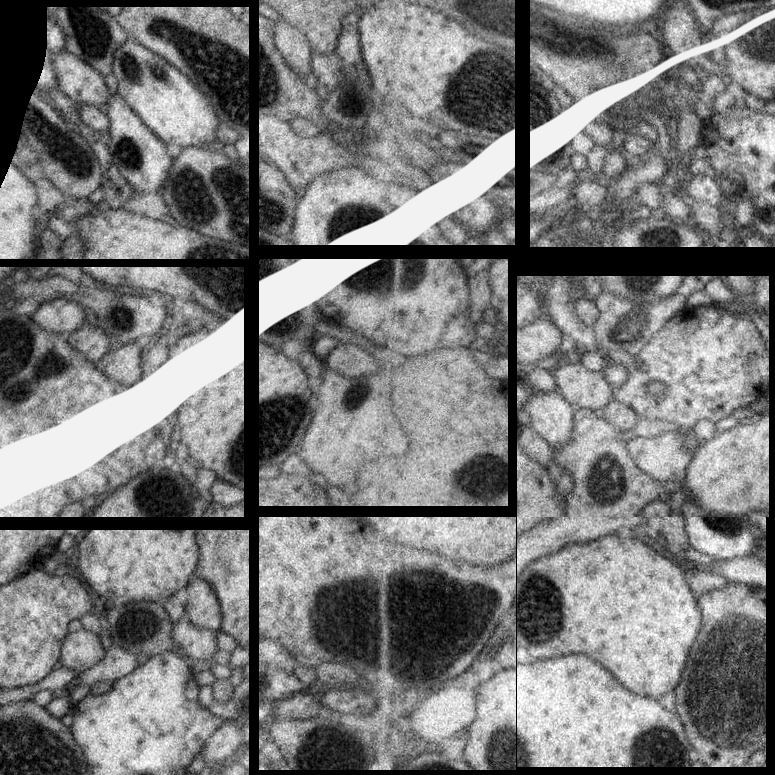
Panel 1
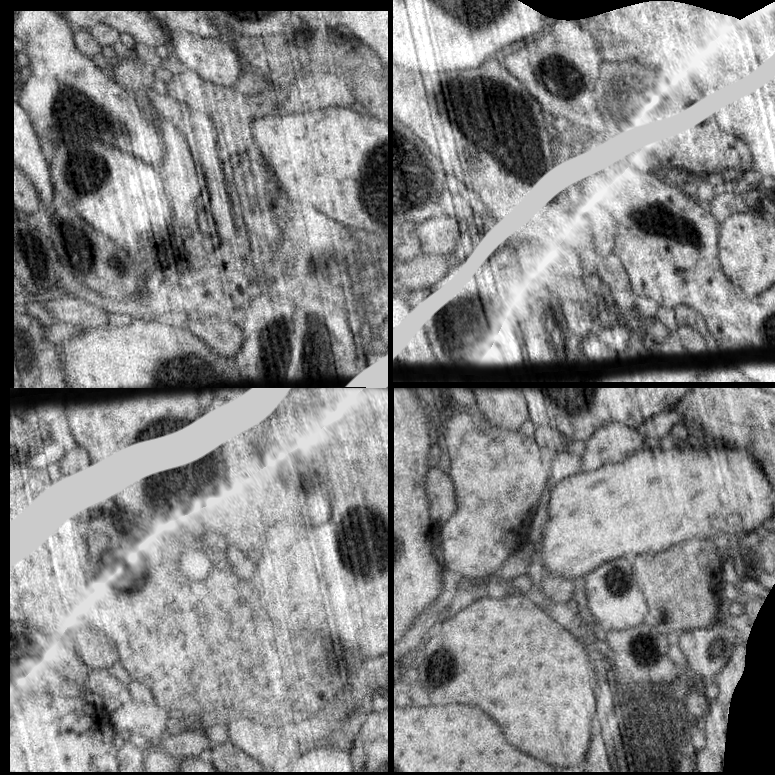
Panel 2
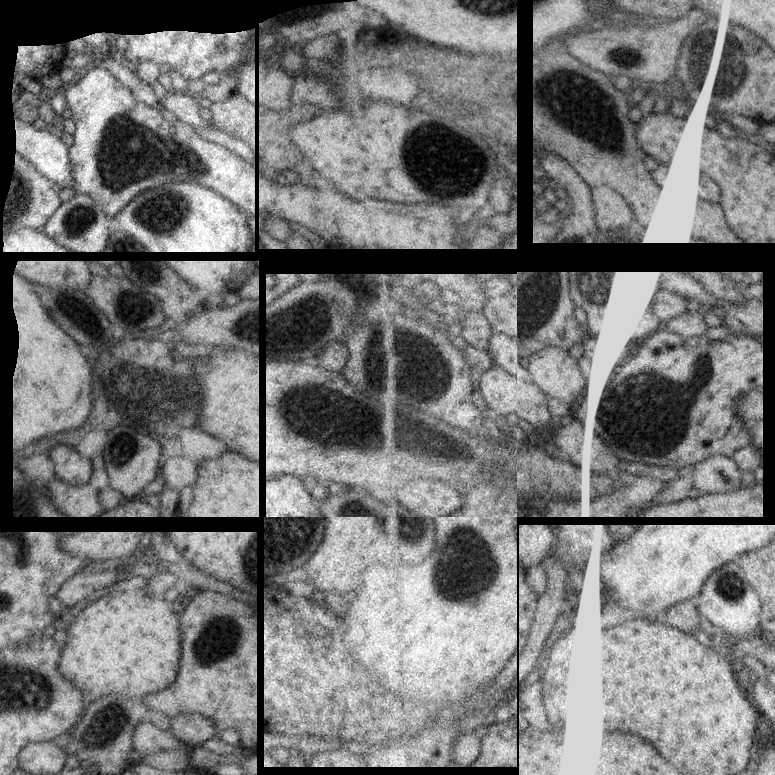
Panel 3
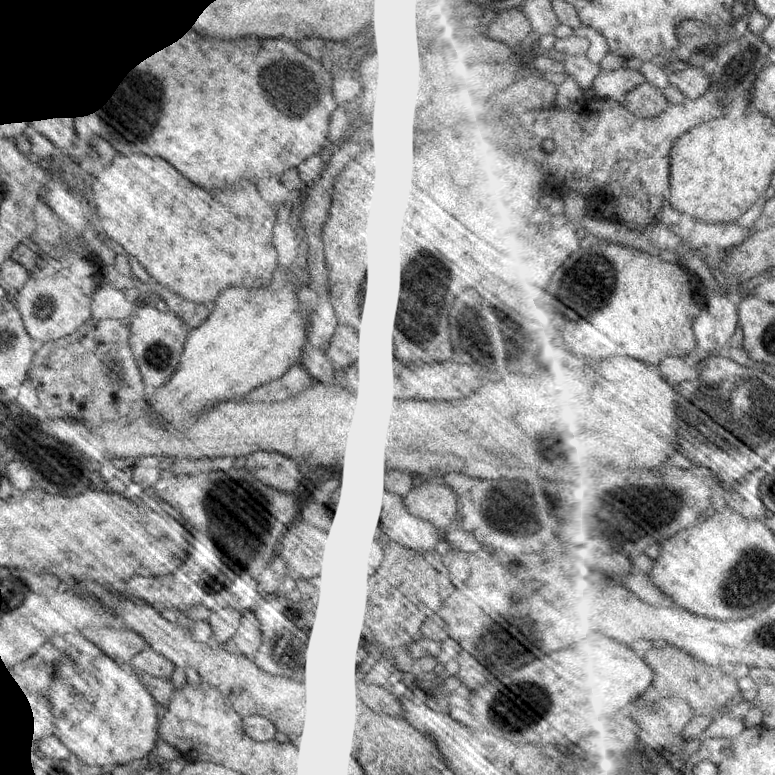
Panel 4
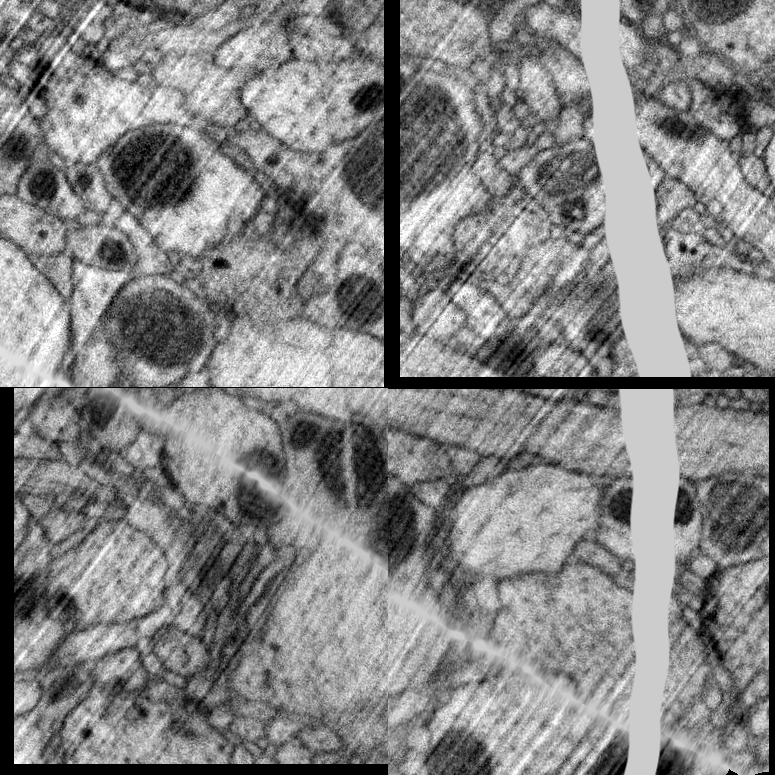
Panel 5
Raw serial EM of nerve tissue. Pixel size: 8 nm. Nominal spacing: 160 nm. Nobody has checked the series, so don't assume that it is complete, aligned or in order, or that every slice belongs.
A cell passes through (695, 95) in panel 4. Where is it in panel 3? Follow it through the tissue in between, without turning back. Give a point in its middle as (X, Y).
(149, 740)

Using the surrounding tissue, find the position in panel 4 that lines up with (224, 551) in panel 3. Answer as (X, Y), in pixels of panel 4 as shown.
(637, 285)

